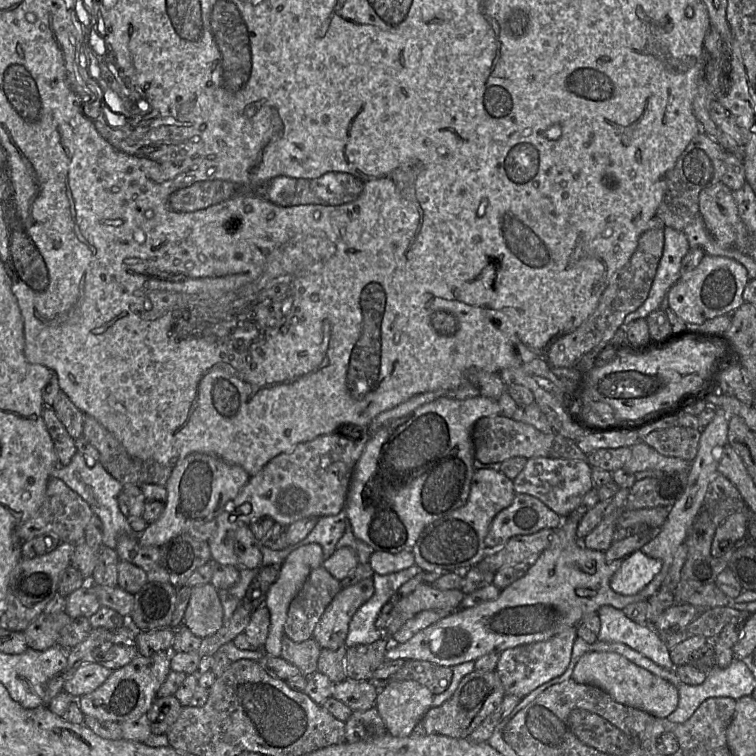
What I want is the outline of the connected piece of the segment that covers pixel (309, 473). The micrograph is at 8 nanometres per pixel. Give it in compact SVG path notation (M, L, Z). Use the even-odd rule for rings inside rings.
M351 427L350 432L318 436L271 459L215 517L216 529L207 541L211 561L238 566L233 549L234 532L260 517L270 517L287 527L307 517L336 515L342 511L354 466L368 439L367 427Z

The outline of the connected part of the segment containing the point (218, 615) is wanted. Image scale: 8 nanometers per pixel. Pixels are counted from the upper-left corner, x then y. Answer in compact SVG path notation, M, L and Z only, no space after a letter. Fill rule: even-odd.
M207 583L191 588L182 625L201 639L214 635L222 627L223 608L213 585Z

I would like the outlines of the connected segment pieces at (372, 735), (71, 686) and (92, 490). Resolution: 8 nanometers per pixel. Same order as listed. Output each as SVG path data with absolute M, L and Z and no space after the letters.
M376 708L353 711L345 722L345 737L348 743L370 741L386 733L386 725Z
M97 662L79 664L72 676L65 681L63 690L74 699L78 699L101 686L111 672L110 669Z
M77 451L69 465L56 466L51 472L51 477L64 481L69 488L87 502L93 513L101 520L103 524L103 546L116 549L117 538L120 534L135 534L118 504L118 495L122 492L123 485L104 469L99 460L95 461L93 467L89 467L84 456Z

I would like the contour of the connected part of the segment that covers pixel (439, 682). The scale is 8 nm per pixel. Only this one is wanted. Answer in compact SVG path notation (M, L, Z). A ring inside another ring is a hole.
M406 660L402 668L389 681L416 681L426 686L433 695L438 695L447 690L452 677L452 667L421 660Z

